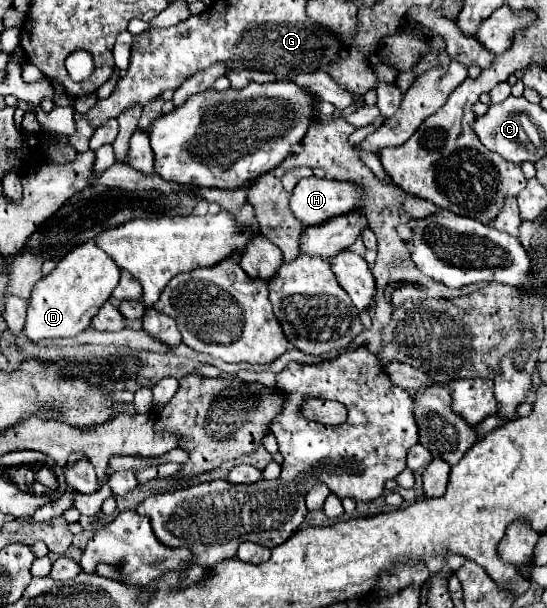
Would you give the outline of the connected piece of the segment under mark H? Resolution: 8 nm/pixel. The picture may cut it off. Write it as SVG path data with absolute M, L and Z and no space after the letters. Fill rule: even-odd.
M311 176L295 186L289 198L289 208L297 220L311 226L361 208L361 196L363 192L351 182Z

